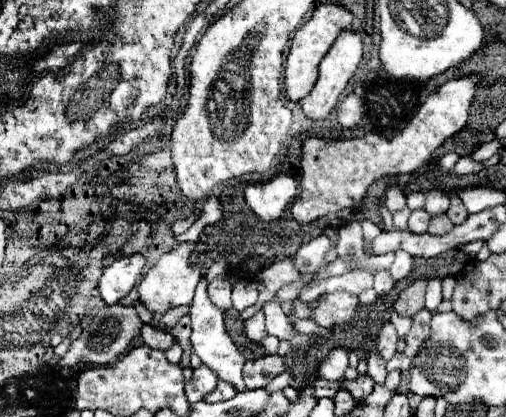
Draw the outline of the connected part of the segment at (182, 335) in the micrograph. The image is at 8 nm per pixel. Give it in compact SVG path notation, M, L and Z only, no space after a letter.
M182 316L178 320L178 324L170 332L176 336L176 340L178 340L178 344L182 346L184 352L192 352L192 344L190 344L190 318Z

